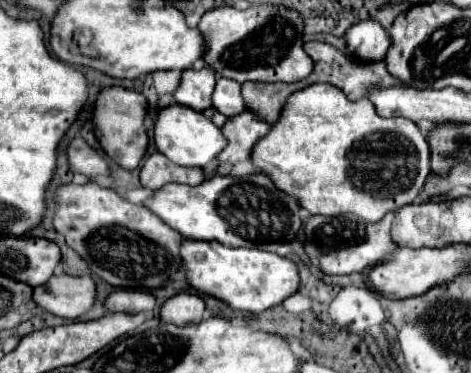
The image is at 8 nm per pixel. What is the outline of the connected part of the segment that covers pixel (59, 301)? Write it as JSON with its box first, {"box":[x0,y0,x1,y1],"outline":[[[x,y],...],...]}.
{"box":[34,274,96,320],"outline":[[[54,274],[46,284],[34,288],[38,308],[70,320],[82,316],[94,304],[94,298],[96,286],[90,276]]]}

